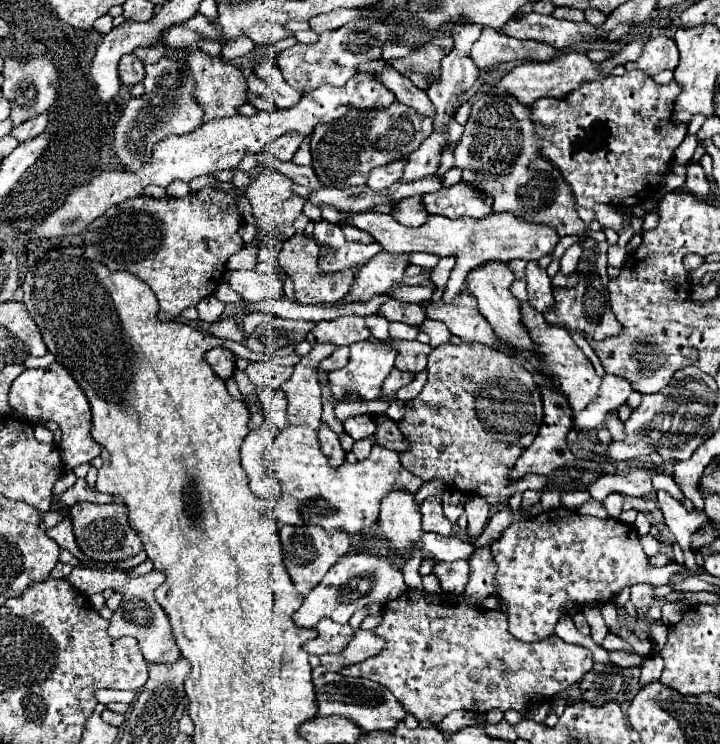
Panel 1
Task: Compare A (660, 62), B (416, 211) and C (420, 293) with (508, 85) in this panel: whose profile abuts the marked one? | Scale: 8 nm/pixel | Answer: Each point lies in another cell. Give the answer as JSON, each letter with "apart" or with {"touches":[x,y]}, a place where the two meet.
{"A":{"touches":[638,56]},"B":"apart","C":"apart"}

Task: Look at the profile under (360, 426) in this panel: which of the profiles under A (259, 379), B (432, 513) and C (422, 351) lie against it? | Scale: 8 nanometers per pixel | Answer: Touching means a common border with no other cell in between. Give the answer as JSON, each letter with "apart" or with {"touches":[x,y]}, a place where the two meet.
{"A":"apart","B":"apart","C":"apart"}

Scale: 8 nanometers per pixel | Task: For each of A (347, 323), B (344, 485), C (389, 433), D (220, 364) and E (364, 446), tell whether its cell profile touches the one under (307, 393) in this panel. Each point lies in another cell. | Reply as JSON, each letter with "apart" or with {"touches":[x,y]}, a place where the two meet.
{"A":{"touches":[325,343]},"B":{"touches":[302,426]},"C":"apart","D":"apart","E":"apart"}

